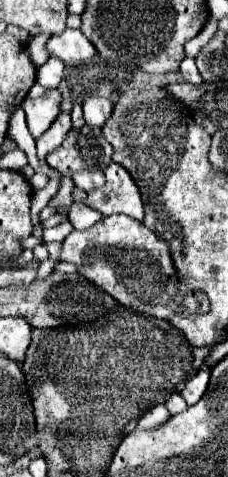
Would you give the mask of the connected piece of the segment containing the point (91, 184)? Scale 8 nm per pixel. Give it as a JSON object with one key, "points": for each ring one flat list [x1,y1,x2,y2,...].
{"points":[[86,168,86,170,74,172,72,180,74,180,74,184,76,184,80,190,88,192,88,190,94,190,94,188,98,188,98,186,104,184,104,174,102,174,102,170,88,170,88,168]]}

